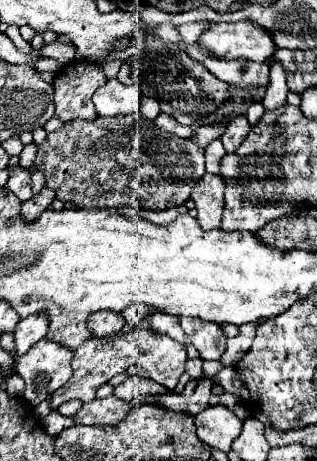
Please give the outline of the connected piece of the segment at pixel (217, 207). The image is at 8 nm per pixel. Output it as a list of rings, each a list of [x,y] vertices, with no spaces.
[[[205,174],[193,188],[191,198],[197,204],[197,222],[203,230],[221,228],[225,182],[219,174]]]

